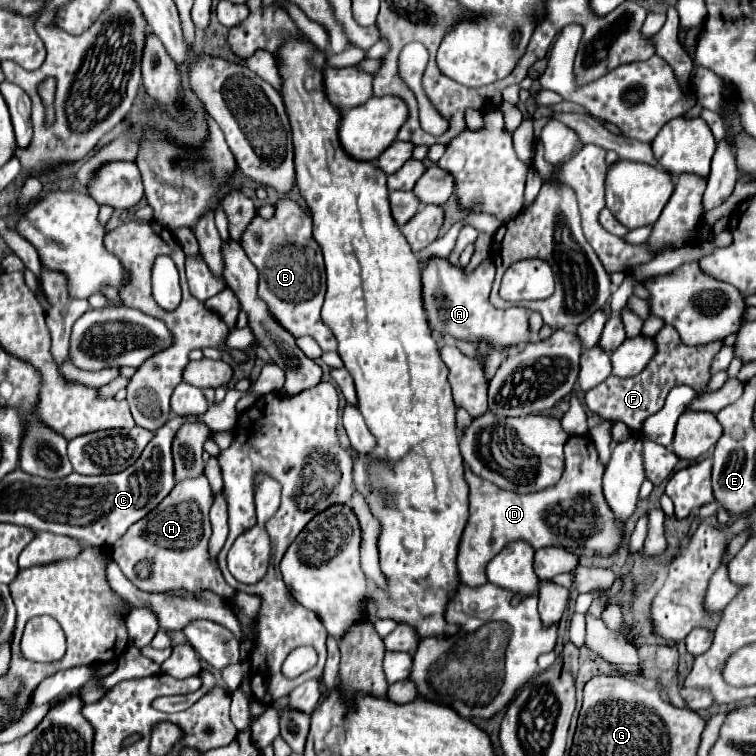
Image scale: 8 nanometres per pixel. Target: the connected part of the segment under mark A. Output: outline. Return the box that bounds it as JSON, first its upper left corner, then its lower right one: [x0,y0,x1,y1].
[422,258,528,348]

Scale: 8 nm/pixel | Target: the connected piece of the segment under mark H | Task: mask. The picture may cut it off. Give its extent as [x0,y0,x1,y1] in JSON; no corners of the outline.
[112,476,234,602]

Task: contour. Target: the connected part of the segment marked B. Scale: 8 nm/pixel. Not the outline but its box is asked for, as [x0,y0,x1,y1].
[240,196,336,352]

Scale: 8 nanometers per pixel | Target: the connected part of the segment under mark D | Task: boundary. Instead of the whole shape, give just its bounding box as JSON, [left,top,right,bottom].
[458,436,624,586]

